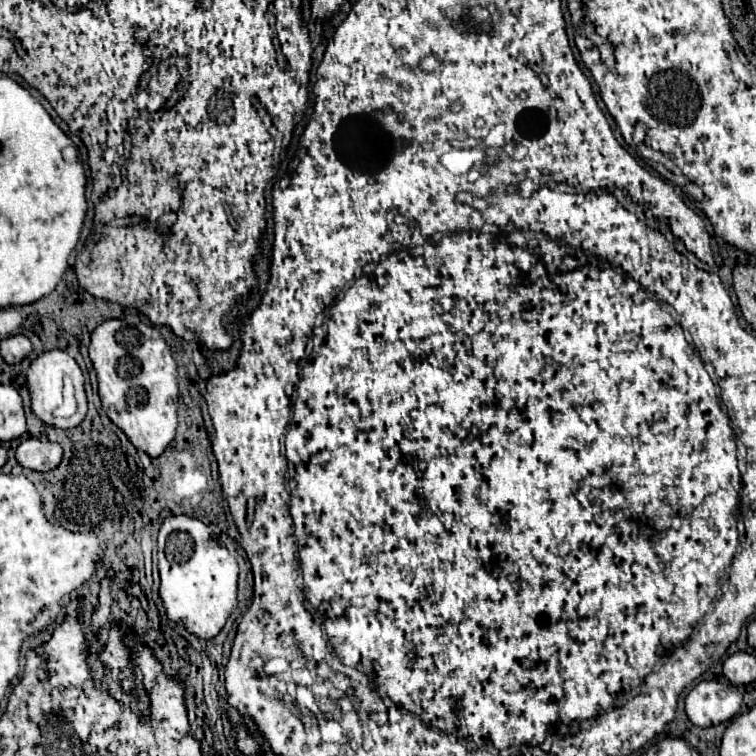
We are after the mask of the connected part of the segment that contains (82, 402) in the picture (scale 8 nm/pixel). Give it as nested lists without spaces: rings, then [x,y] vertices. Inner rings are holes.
[[[59,349],[41,353],[39,357],[35,357],[31,361],[31,365],[27,369],[27,389],[29,389],[29,395],[31,395],[31,411],[33,411],[33,415],[39,421],[43,421],[47,425],[53,425],[53,427],[59,427],[59,429],[77,427],[85,419],[85,413],[87,413],[87,399],[85,399],[83,383],[85,383],[83,381],[83,373],[81,373],[77,361],[71,355],[67,355],[65,351],[59,351]],[[67,375],[73,379],[73,385],[77,387],[77,413],[67,417],[67,419],[55,419],[53,411],[63,403],[63,379]]]

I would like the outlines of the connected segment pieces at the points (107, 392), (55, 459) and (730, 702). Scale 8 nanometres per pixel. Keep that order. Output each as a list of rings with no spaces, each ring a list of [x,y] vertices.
[[[103,321],[91,333],[89,357],[97,373],[101,405],[109,419],[127,435],[135,449],[145,451],[149,457],[159,457],[175,437],[179,405],[177,363],[159,331],[141,321]]]
[[[25,439],[15,451],[17,463],[25,469],[33,471],[51,471],[61,463],[61,445],[51,443],[51,441],[41,441],[41,439]]]
[[[701,681],[685,699],[685,713],[689,721],[699,727],[713,727],[729,721],[739,713],[739,707],[741,693],[727,681]]]

